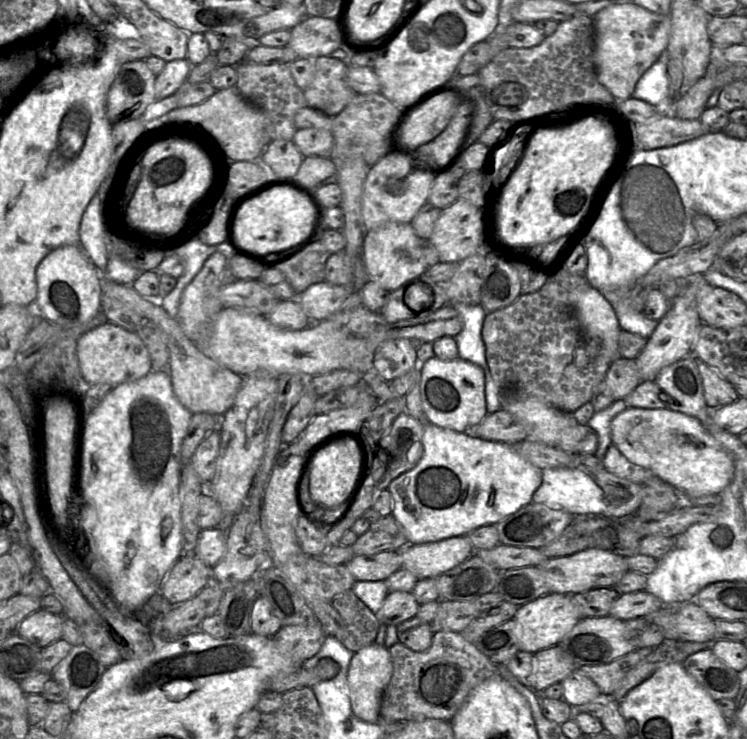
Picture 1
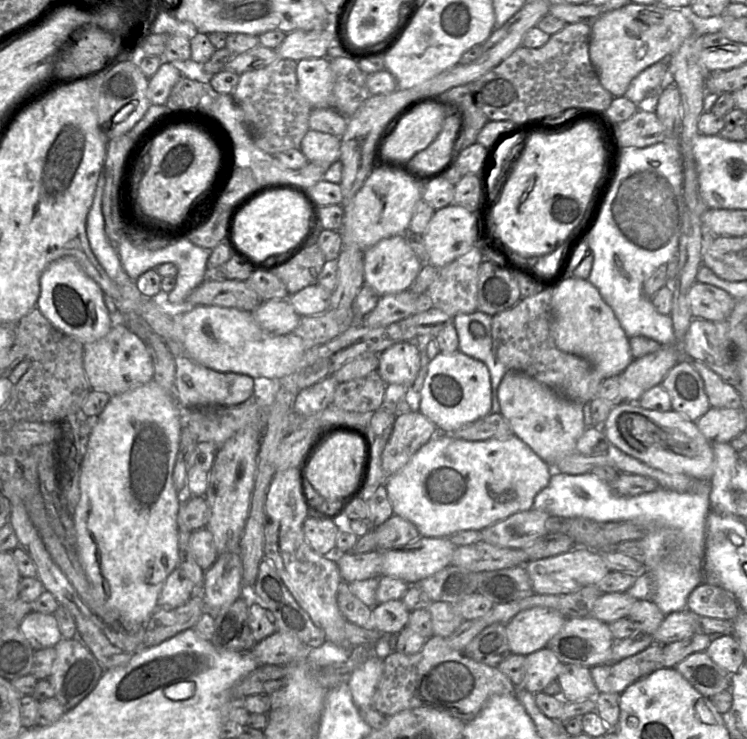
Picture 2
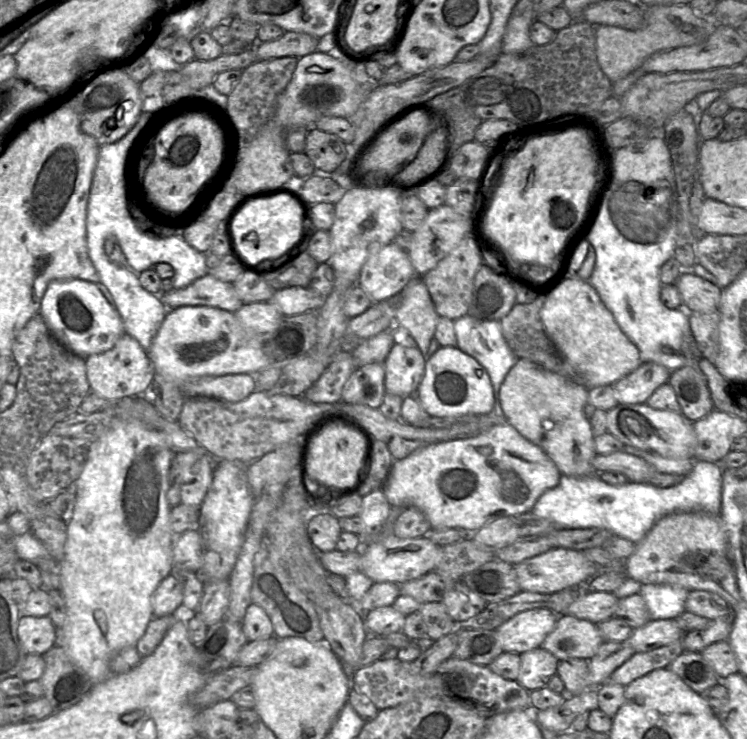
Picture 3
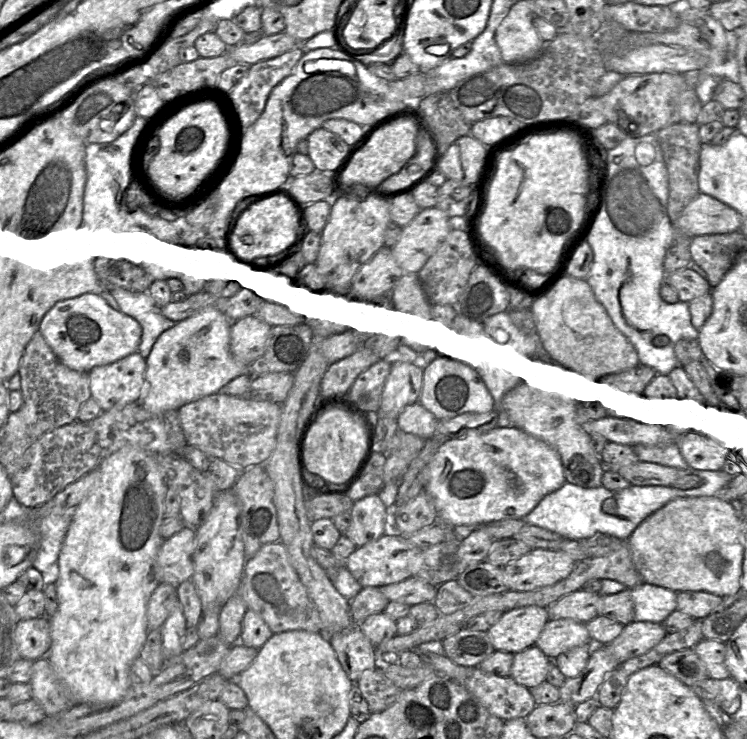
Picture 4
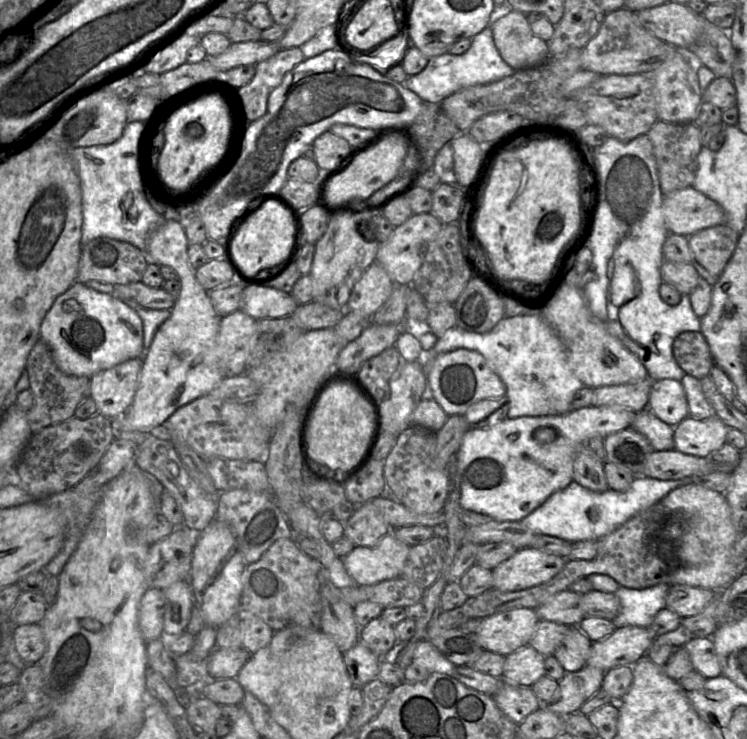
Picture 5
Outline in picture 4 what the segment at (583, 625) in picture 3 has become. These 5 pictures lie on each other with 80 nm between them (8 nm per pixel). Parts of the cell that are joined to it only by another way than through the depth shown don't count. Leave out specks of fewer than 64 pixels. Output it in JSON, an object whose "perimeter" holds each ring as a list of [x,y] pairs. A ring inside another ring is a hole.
{"perimeter":[[[551,618],[544,626],[535,646],[554,660],[559,654],[573,647],[591,643],[585,623],[570,618]]]}

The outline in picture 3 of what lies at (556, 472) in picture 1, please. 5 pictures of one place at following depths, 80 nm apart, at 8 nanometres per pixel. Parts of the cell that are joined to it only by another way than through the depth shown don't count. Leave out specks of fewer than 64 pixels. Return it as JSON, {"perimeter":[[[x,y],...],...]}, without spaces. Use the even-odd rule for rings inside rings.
{"perimeter":[[[695,460],[691,472],[678,485],[658,488],[645,483],[628,482],[614,486],[603,482],[597,475],[576,478],[562,475],[559,484],[545,492],[535,503],[532,513],[540,518],[568,528],[604,528],[613,534],[638,543],[656,521],[664,515],[679,511],[698,511],[719,516],[722,496],[723,469],[717,463]],[[642,584],[640,594],[648,607],[651,620],[673,619],[681,615],[689,591],[667,584]]]}

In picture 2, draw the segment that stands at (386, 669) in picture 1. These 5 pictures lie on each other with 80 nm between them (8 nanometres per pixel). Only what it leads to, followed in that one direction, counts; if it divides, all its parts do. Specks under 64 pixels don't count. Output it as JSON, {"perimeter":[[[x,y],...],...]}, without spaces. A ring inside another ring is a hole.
{"perimeter":[[[373,656],[351,674],[348,686],[358,709],[373,706],[373,696],[383,673],[383,659]]]}

